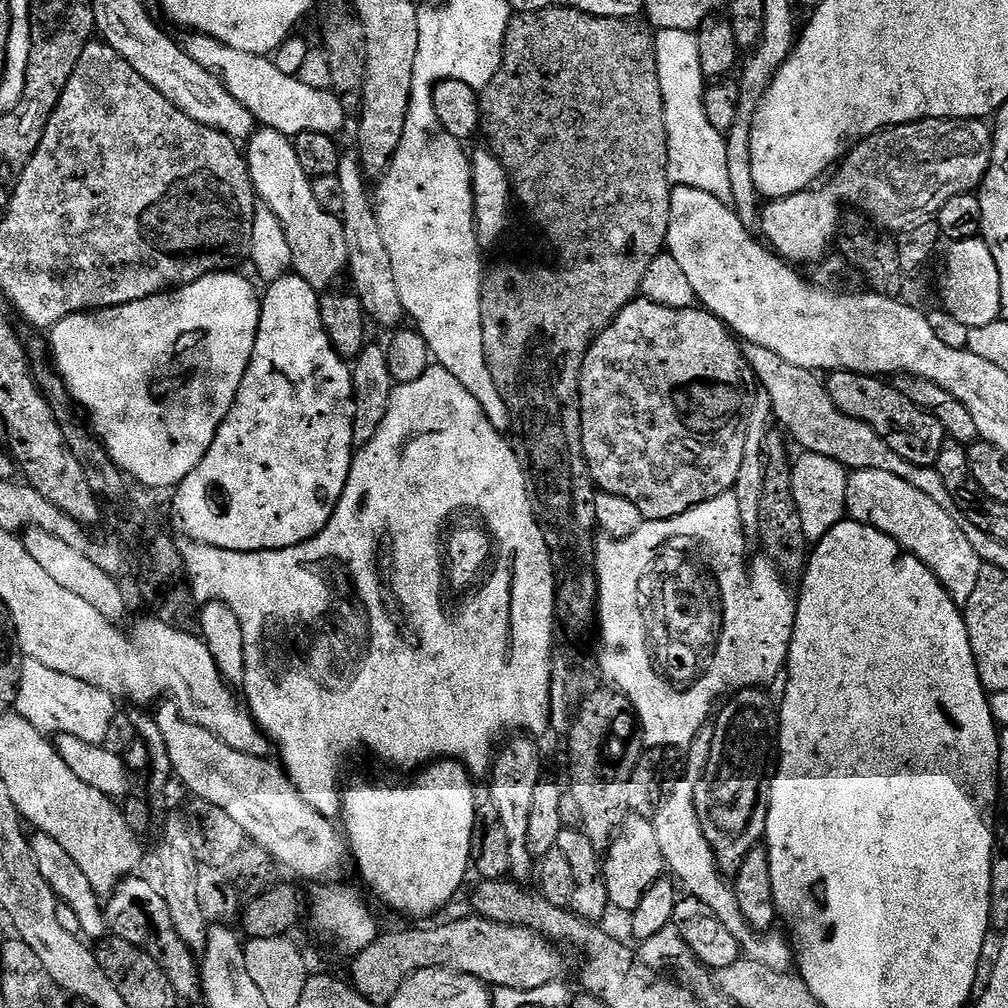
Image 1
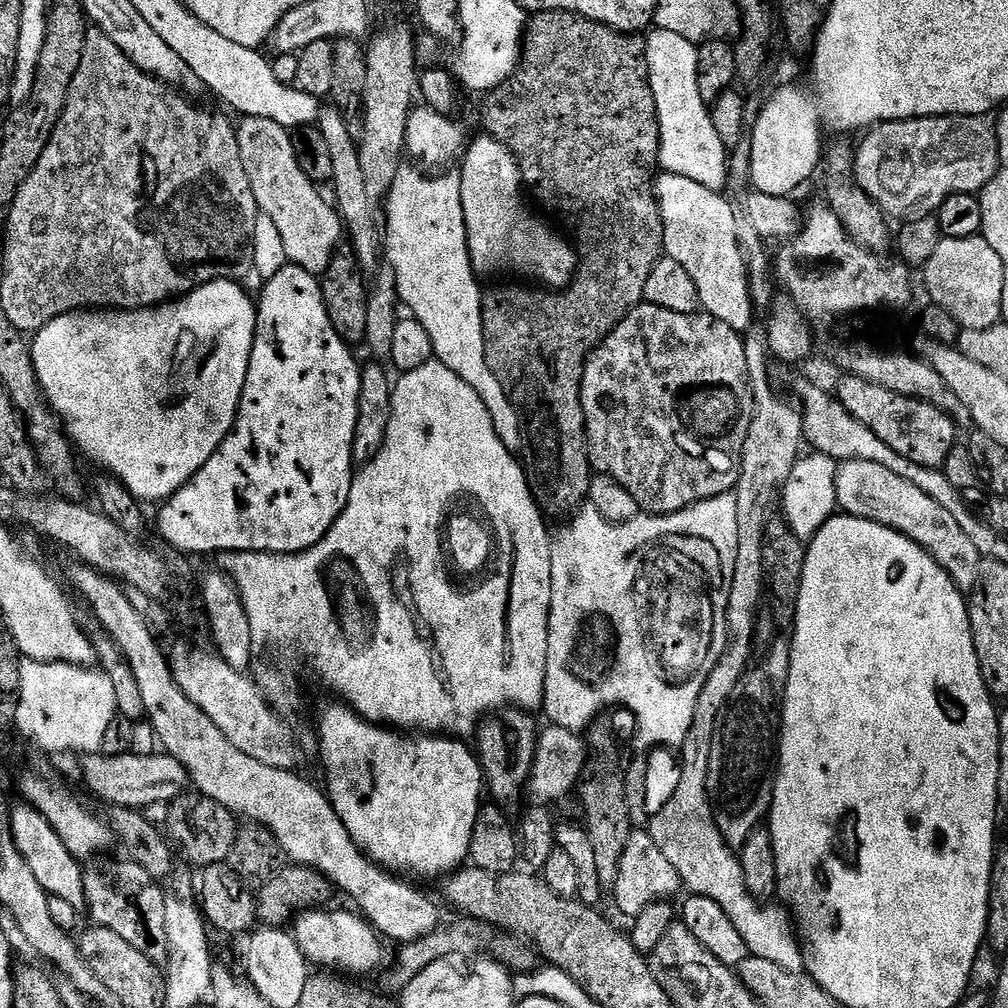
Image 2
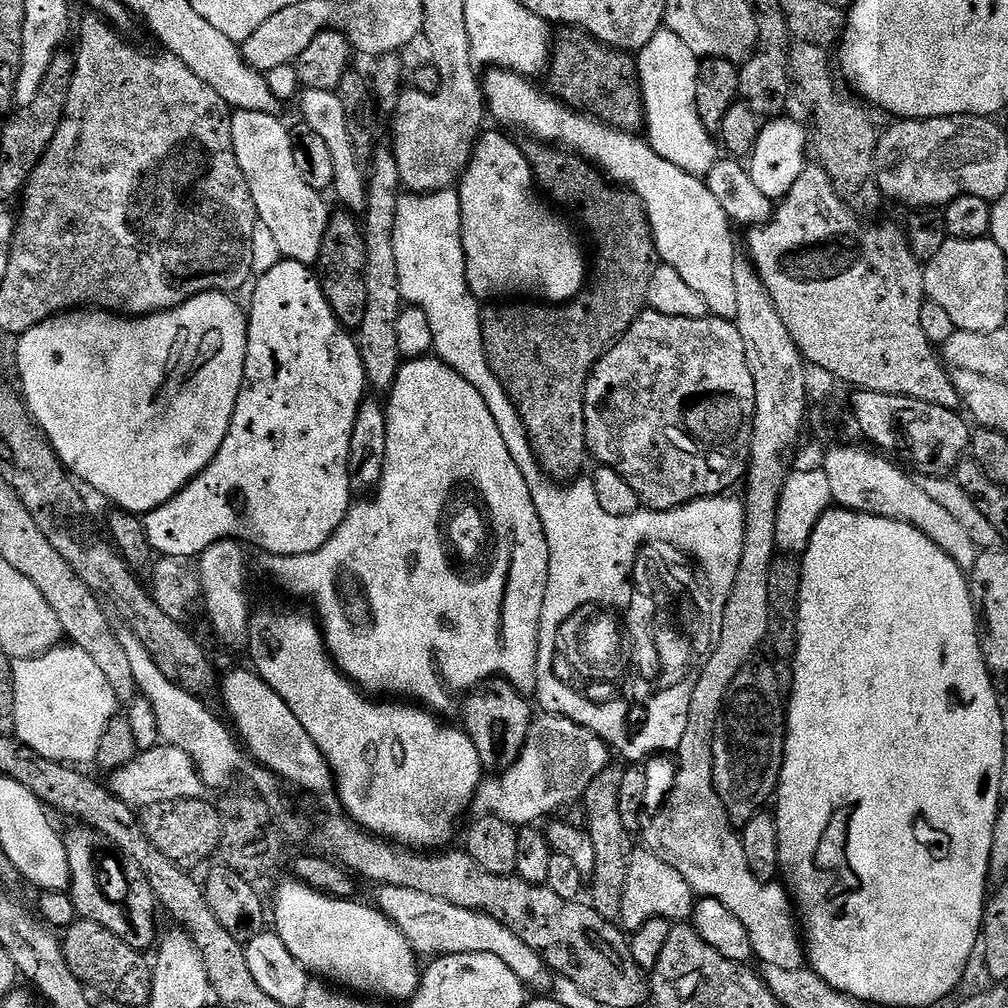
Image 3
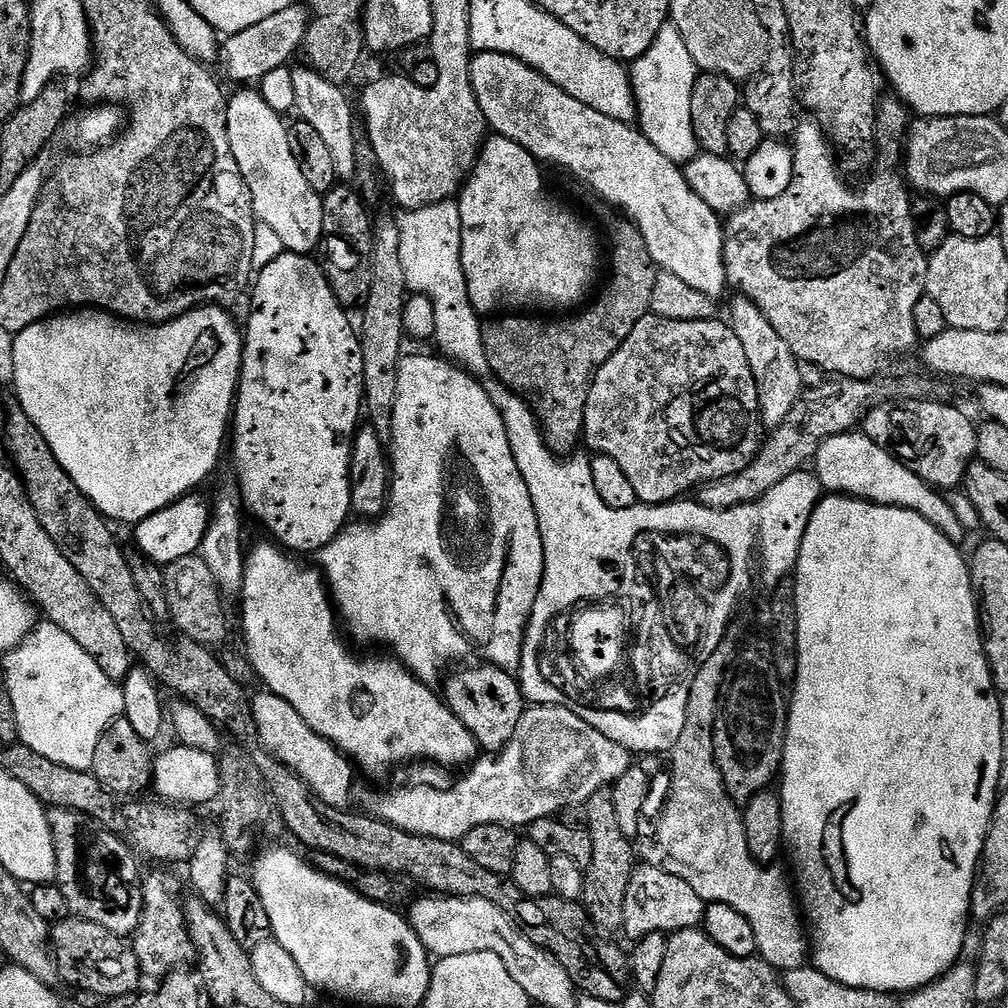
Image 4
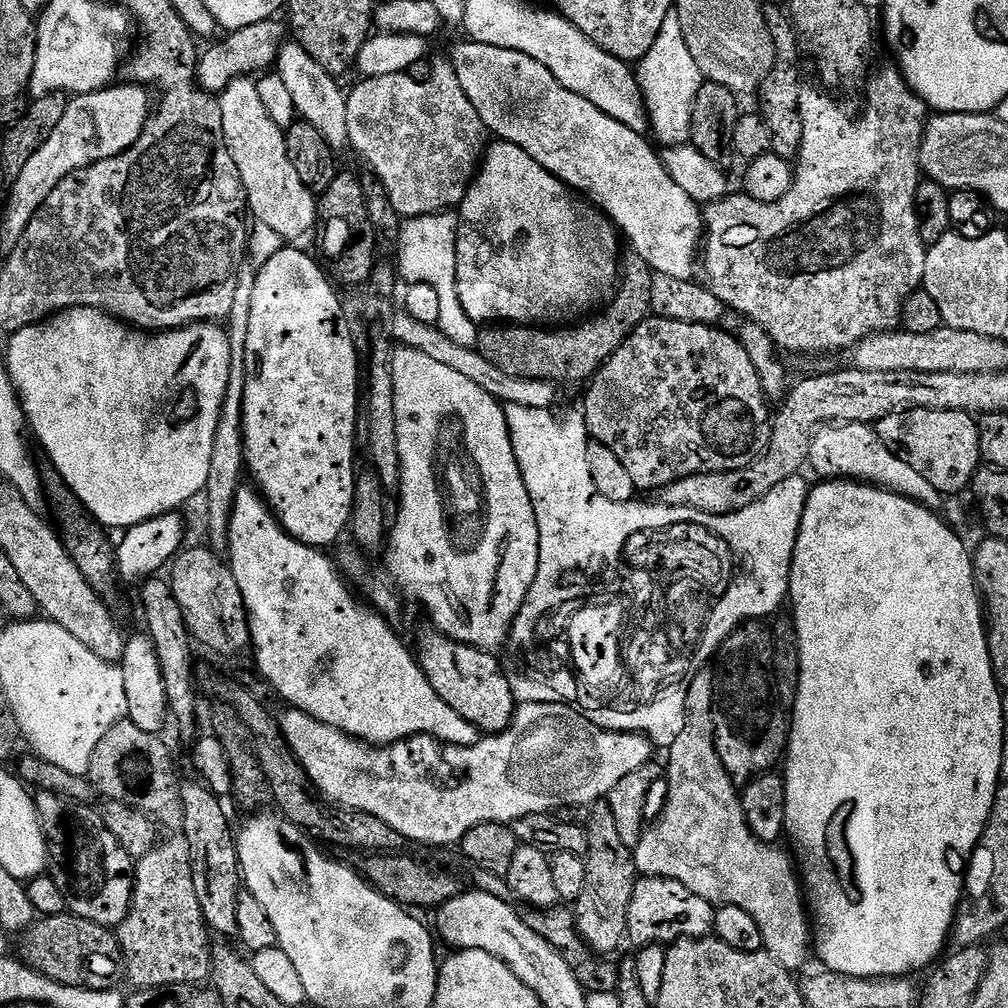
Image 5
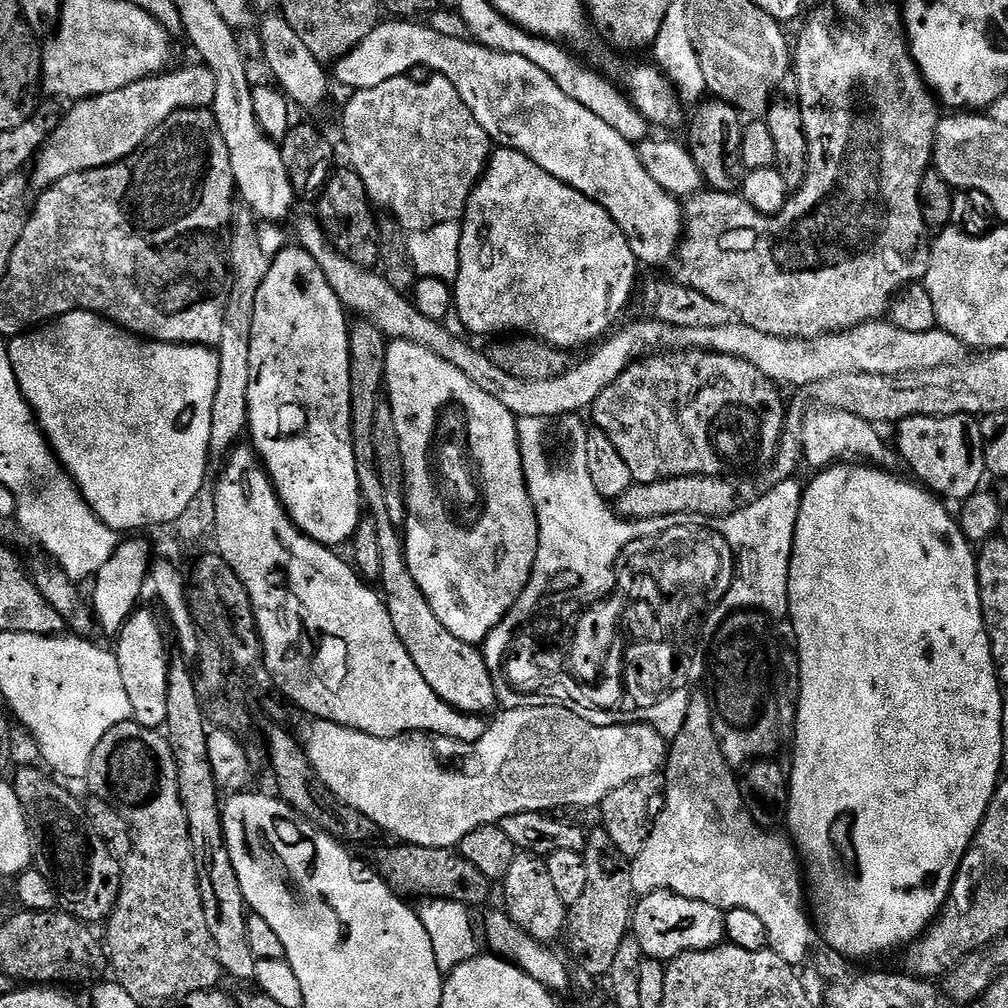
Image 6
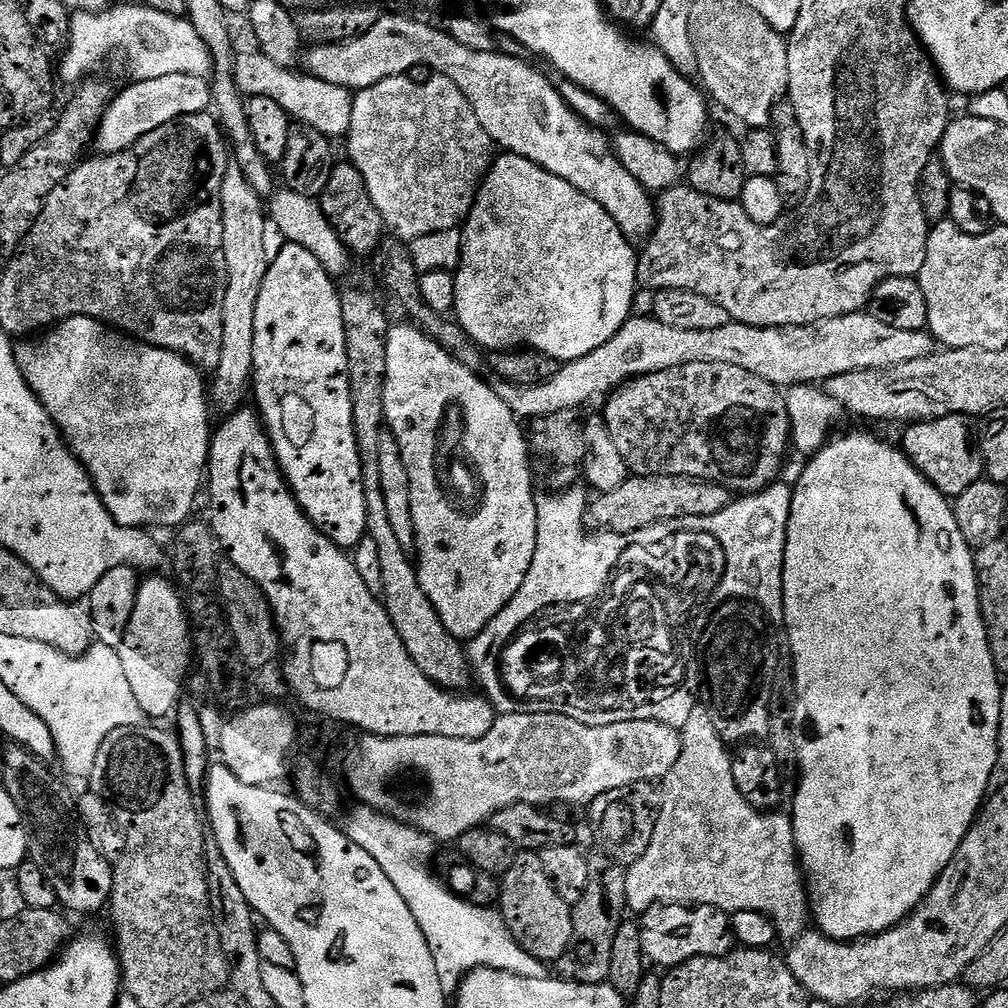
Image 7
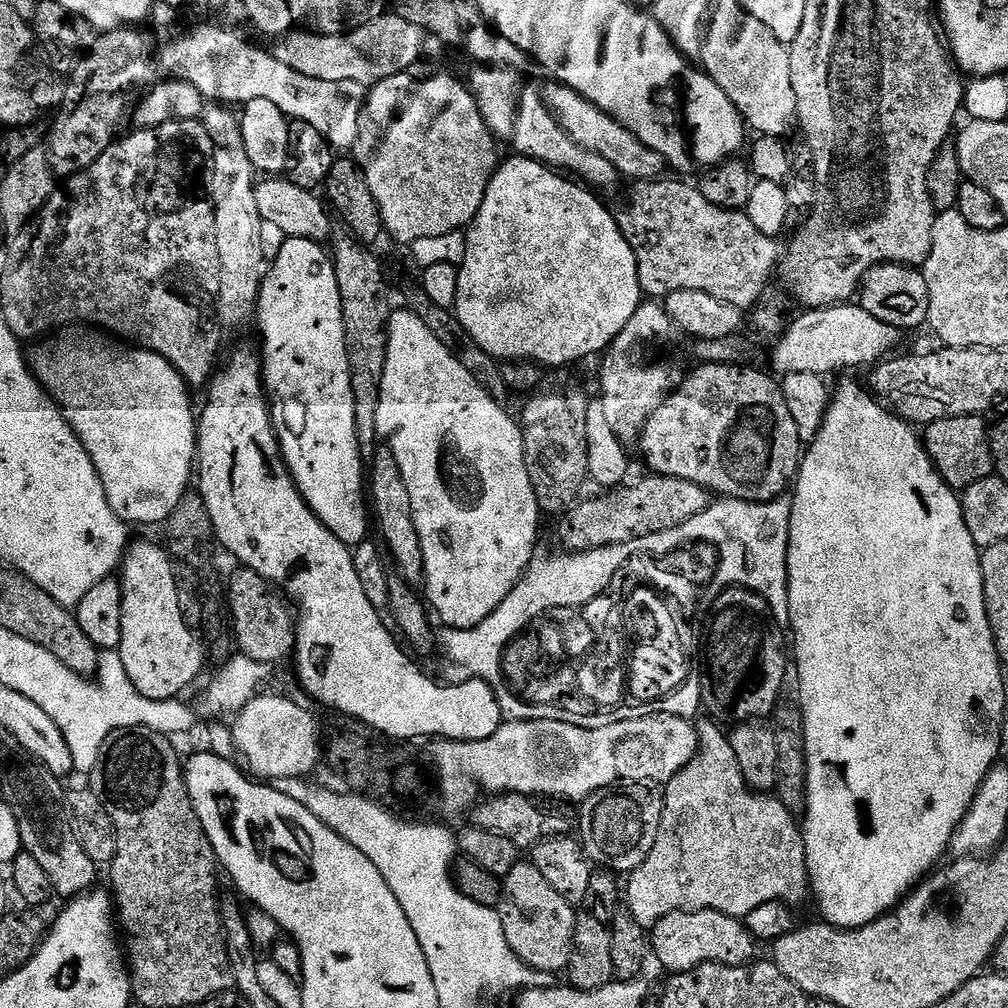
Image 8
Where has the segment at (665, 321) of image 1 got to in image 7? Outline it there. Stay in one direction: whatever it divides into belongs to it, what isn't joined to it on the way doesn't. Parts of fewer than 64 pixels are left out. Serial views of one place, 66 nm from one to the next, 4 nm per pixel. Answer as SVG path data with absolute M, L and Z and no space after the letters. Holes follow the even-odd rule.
M690 362L686 366L674 366L670 370L651 372L645 376L620 385L615 392L607 397L608 405L602 409L605 426L609 428L610 436L618 446L619 453L628 463L632 474L637 476L689 476L695 480L710 480L727 482L729 485L740 484L743 480L752 480L756 476L756 488L765 489L781 479L780 471L784 468L784 455L790 452L792 438L792 423L786 410L785 393L766 378L758 378L758 374L750 374L750 370L742 370L742 366L730 366L726 362Z

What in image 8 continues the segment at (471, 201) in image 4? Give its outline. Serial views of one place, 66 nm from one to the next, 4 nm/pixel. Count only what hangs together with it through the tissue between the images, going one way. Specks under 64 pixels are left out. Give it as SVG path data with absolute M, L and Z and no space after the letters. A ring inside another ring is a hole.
M512 154L512 157L505 164L503 161L492 175L490 186L486 190L486 198L466 232L466 258L464 263L459 265L458 298L454 315L460 319L460 327L466 336L469 336L486 355L493 356L496 362L522 360L551 369L550 367L560 368L563 364L572 364L575 360L584 360L587 356L596 356L603 348L611 349L613 342L622 334L626 322L630 322L630 318L634 318L634 314L639 310L642 293L638 282L636 255L630 242L626 242L622 234L619 219L595 195L599 196L583 183L553 170L547 164L540 164L536 160L531 160L529 156L519 154Z

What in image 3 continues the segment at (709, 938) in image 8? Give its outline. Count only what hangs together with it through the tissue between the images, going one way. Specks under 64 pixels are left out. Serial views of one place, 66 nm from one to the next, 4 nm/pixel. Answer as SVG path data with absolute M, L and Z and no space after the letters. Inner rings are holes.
M647 850L633 851L632 857L628 860L628 873L626 874L626 886L622 894L622 906L618 917L625 933L637 932L643 924L654 918L662 918L673 922L684 922L692 915L694 907L694 893L692 888L662 858L658 858Z

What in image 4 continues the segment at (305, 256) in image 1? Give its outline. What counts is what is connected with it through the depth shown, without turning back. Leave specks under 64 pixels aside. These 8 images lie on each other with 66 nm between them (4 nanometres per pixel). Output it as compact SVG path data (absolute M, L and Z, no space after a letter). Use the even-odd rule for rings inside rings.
M240 90L228 101L228 137L230 150L234 150L234 162L238 162L238 170L242 170L242 178L246 178L246 186L250 186L252 205L256 211L257 221L271 226L282 238L282 246L286 252L296 252L300 256L315 253L320 247L320 239L324 236L324 202L321 193L310 190L294 153L290 150L288 137L289 125L284 124L285 117L281 113L270 110L266 102L256 90Z

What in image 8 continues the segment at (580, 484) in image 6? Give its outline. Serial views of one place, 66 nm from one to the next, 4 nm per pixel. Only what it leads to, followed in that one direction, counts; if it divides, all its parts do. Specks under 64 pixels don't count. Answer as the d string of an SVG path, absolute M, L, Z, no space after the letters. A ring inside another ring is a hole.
M613 545L616 552L602 552L595 548L593 552L572 552L568 556L556 556L553 560L537 563L532 571L525 575L508 597L498 606L490 618L486 618L473 628L448 628L440 636L440 648L444 651L445 684L461 684L467 680L485 680L496 691L501 705L508 705L508 672L500 668L500 652L504 652L504 644L508 644L508 636L512 632L520 632L524 628L524 620L532 620L540 608L548 608L548 604L568 604L568 592L572 592L572 604L580 604L580 600L588 600L588 596L603 596L609 591L615 580L608 576L613 572L621 573L626 558L620 552L620 545Z

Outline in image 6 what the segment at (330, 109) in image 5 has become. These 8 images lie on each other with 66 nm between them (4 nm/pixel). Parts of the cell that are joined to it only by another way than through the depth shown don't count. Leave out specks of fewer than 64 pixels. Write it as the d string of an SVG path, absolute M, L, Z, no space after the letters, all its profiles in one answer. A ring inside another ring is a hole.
M268 14L259 21L260 28L260 44L264 47L264 60L268 63L268 68L272 71L271 79L282 89L285 96L297 109L300 108L320 108L324 104L324 99L328 96L328 80L330 84L330 76L326 73L325 65L321 64L318 58L314 58L314 54L310 54L310 49L303 44L302 38L298 38L298 34L294 34L294 26L290 26L290 22L286 20L283 14Z

